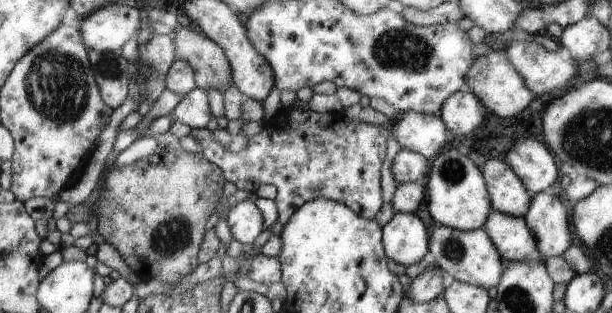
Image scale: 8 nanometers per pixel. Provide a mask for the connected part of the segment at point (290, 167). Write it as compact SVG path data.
M302 107L277 112L264 129L249 138L243 150L237 153L225 151L221 143L212 139L207 128L191 130L190 134L203 143L203 156L212 164L221 168L226 181L231 181L237 189L256 192L263 184L275 185L277 196L274 201L278 209L278 221L285 225L294 214L294 210L317 198L335 200L352 208L357 215L373 220L381 206L381 165L387 155L387 141L390 131L387 127L376 126L357 120L349 120L344 114L321 113Z

